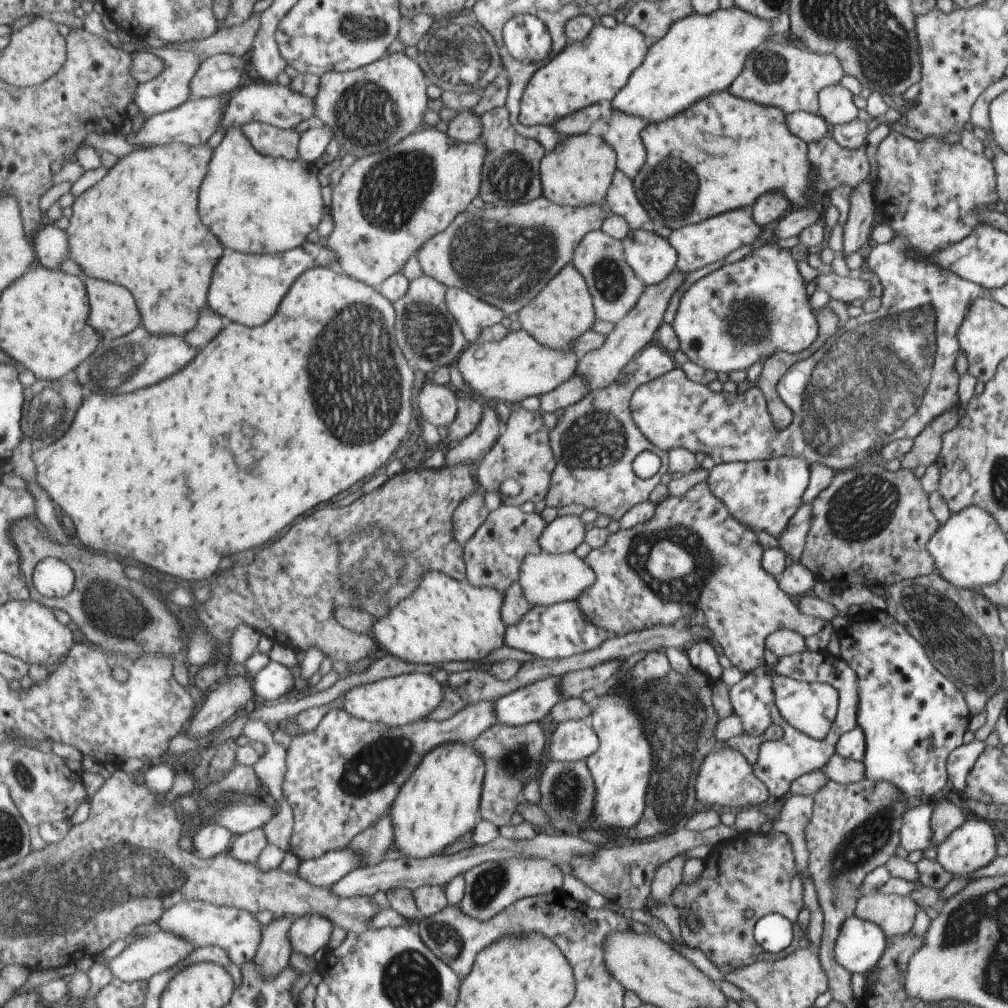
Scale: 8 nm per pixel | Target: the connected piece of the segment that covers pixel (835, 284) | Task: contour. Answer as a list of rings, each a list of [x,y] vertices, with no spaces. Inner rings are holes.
[[[821,273],[816,278],[816,290],[822,290],[829,294],[830,298],[849,302],[855,298],[861,298],[863,301],[870,300],[874,296],[880,296],[882,288],[878,280],[861,280],[859,278],[841,277],[836,273]]]

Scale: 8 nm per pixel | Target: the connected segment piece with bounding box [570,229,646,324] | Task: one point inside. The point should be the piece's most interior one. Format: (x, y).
(616, 289)

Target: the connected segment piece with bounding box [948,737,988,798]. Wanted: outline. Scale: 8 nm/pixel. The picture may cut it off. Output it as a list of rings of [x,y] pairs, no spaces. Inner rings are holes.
[[[971,737],[968,743],[959,746],[950,754],[948,758],[948,774],[952,781],[951,794],[955,797],[961,797],[961,793],[966,788],[967,776],[987,745],[986,741],[976,741]]]

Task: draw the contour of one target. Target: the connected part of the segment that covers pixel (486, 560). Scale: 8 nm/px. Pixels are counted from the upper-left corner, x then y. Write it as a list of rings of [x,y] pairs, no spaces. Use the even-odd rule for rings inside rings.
[[[500,505],[490,511],[482,526],[463,547],[467,581],[476,587],[492,587],[502,592],[508,590],[508,586],[519,580],[526,558],[542,551],[539,538],[546,528],[546,521],[536,511],[525,513],[514,505]]]

